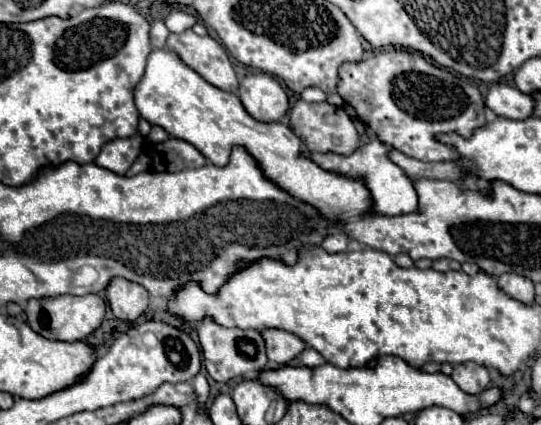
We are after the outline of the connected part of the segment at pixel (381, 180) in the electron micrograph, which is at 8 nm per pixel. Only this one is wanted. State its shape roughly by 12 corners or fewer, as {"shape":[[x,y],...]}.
{"shape":[[369,134],[351,156],[305,152],[321,168],[361,178],[373,210],[417,210],[411,178]]}

